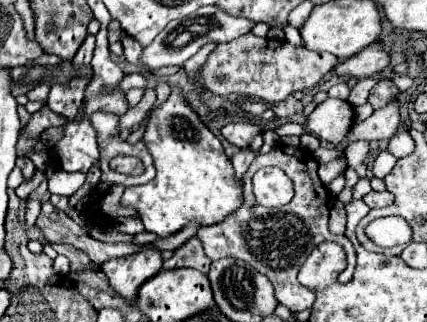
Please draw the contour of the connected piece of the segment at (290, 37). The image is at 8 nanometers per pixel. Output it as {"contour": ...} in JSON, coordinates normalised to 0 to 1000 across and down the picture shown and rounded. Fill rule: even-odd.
{"contour":[[[637,68],[632,81],[656,81],[656,87],[665,93],[665,106],[670,106],[670,124],[674,124],[679,137],[689,137],[689,143],[712,143],[712,137],[707,137],[707,112],[703,112],[703,99],[698,99],[693,87],[684,87],[684,81],[660,81],[660,75],[651,75],[651,68]]]}

